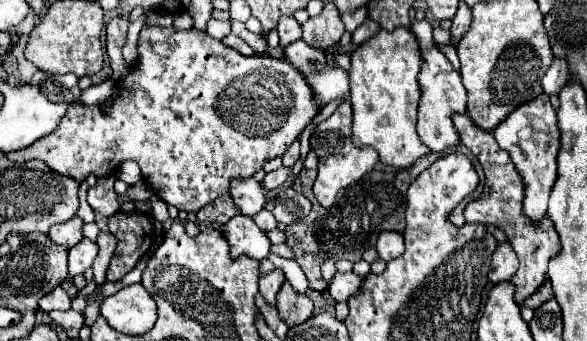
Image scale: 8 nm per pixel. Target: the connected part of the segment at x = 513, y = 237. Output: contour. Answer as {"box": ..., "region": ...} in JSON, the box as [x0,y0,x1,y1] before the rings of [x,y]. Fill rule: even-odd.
{"box":[453,113,559,303],"region":[[[467,113],[461,115],[453,115],[453,125],[461,137],[461,143],[471,149],[471,153],[479,159],[483,171],[485,171],[485,187],[483,193],[479,195],[479,199],[471,201],[465,207],[465,221],[467,223],[489,223],[499,227],[509,243],[513,245],[521,265],[517,269],[517,273],[511,277],[511,283],[515,285],[515,301],[521,303],[527,297],[531,297],[547,279],[547,265],[549,261],[559,255],[559,235],[555,231],[553,221],[549,219],[549,215],[545,215],[541,221],[531,221],[525,213],[523,213],[523,199],[525,199],[525,183],[519,175],[519,171],[515,169],[513,161],[509,159],[507,151],[499,149],[493,135],[483,131],[481,127],[477,127],[471,117]]]}

